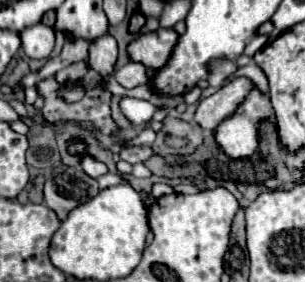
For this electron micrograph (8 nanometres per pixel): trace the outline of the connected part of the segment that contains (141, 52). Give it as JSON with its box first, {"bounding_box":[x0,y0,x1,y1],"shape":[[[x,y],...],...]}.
{"bounding_box":[127,28,179,70],"shape":[[[159,28],[155,32],[143,32],[127,46],[127,54],[131,62],[143,64],[147,70],[159,70],[169,58],[169,50],[173,50],[173,42],[177,42],[179,34],[175,30]]]}

